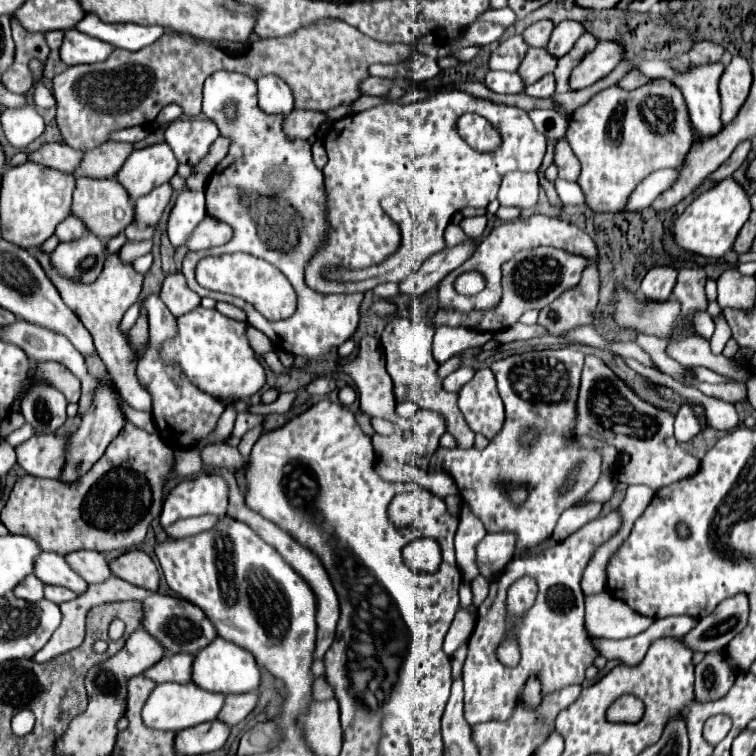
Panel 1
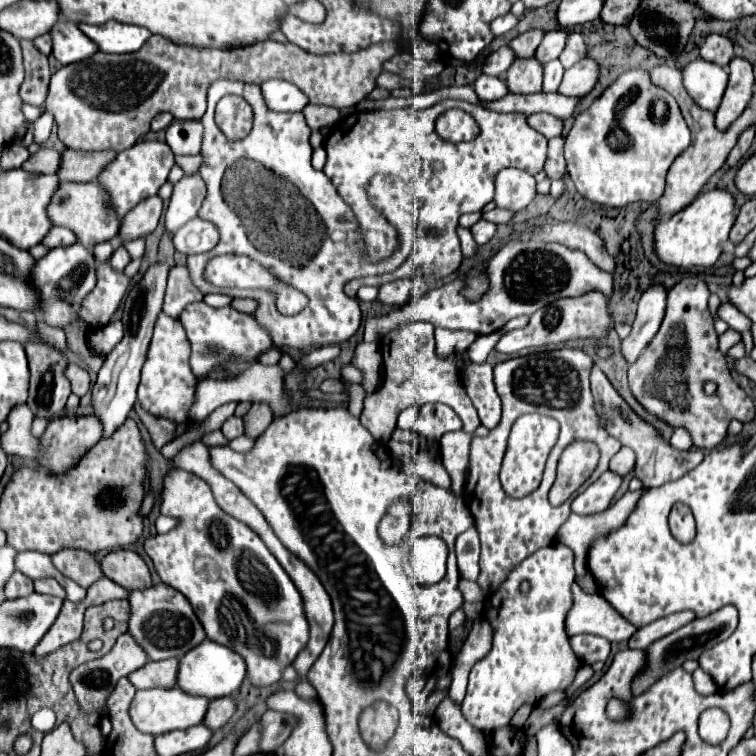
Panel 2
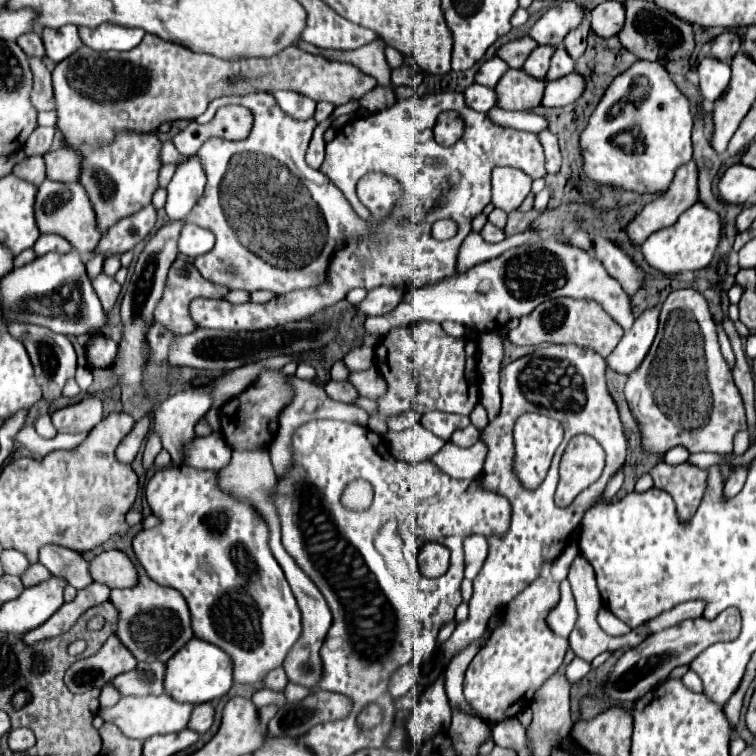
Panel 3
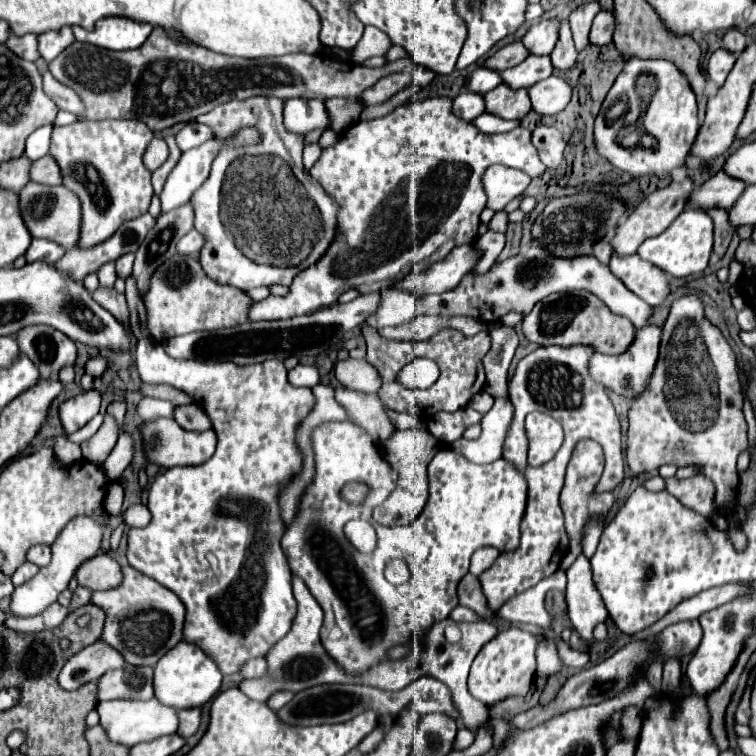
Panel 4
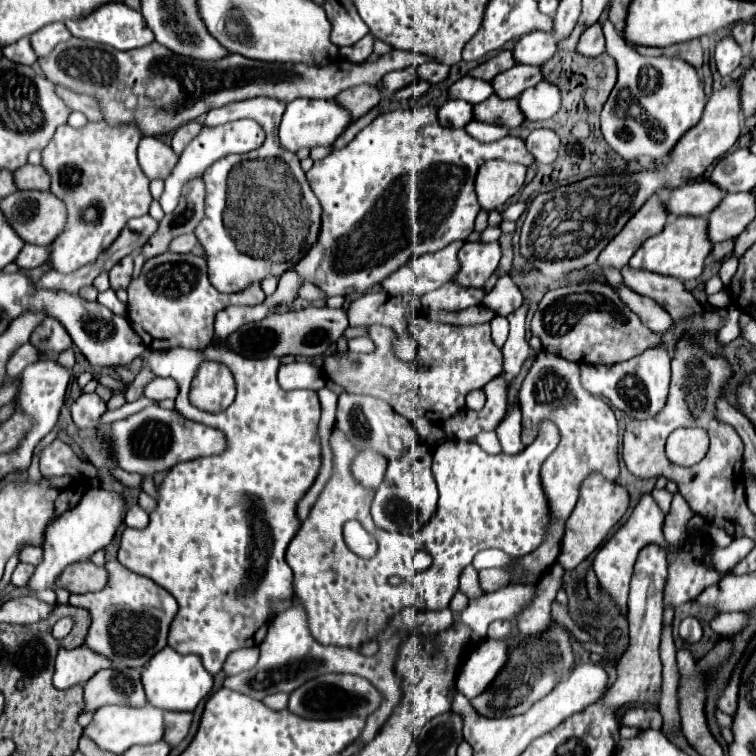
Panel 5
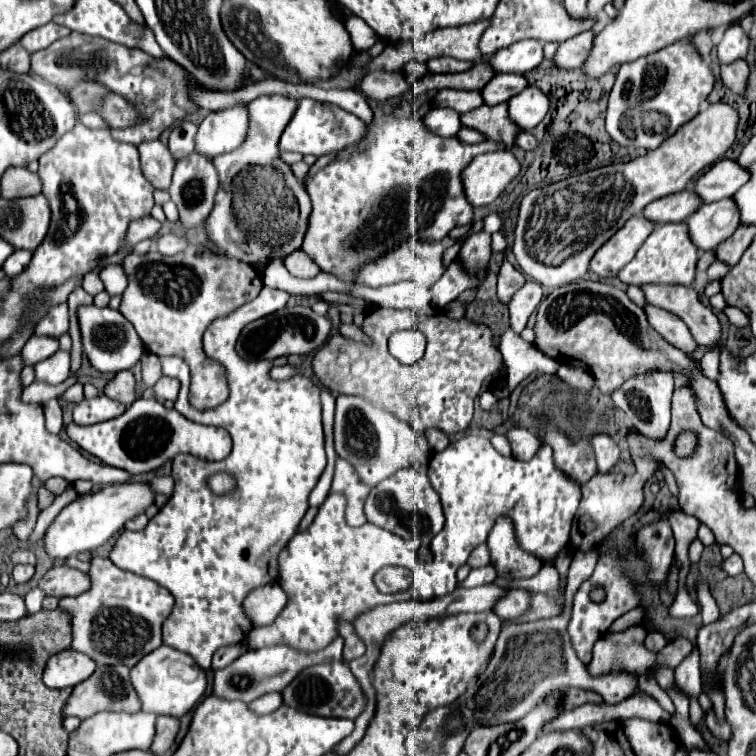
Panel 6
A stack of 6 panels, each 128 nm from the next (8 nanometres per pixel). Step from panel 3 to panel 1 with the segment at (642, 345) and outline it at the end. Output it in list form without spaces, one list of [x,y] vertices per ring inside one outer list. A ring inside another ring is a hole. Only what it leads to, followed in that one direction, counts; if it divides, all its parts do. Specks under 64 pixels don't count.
[[[670,266],[652,268],[640,286],[640,300],[644,302],[666,302],[676,284],[678,272]]]

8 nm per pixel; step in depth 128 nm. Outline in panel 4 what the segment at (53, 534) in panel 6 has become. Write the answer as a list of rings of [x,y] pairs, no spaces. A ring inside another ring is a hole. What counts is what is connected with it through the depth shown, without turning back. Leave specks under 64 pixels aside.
[[[76,516],[74,520],[70,520],[64,526],[64,530],[58,534],[54,544],[50,546],[52,548],[52,562],[48,566],[42,566],[32,580],[28,580],[26,584],[22,584],[14,590],[14,594],[12,594],[12,614],[14,616],[34,616],[34,614],[42,612],[48,604],[56,602],[58,594],[68,588],[68,582],[72,580],[76,568],[84,560],[98,554],[98,550],[102,546],[104,530],[106,530],[106,526],[100,524],[98,520],[90,518],[90,516]]]

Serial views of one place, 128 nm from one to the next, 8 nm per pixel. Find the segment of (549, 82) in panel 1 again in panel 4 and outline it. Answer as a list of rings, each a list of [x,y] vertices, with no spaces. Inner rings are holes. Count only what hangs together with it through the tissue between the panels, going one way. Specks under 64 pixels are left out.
[[[564,18],[560,20],[560,38],[558,44],[552,52],[552,66],[558,70],[568,70],[572,68],[572,64],[576,62],[578,52],[574,50],[574,40],[572,40],[572,32],[570,32],[570,20]]]

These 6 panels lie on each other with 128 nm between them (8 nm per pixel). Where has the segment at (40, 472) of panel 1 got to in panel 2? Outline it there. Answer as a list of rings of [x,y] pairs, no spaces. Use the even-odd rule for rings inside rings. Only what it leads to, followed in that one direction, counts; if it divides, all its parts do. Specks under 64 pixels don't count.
[[[62,416],[50,420],[42,444],[42,468],[48,472],[66,472],[102,438],[102,422],[98,416]]]

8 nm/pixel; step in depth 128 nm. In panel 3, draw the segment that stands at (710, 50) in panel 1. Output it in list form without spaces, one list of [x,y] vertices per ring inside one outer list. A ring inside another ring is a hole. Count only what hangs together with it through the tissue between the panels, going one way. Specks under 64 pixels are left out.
[[[724,32],[720,36],[714,38],[712,42],[712,54],[718,58],[718,60],[726,60],[730,62],[734,58],[734,54],[740,50],[740,36],[734,34],[734,32]]]

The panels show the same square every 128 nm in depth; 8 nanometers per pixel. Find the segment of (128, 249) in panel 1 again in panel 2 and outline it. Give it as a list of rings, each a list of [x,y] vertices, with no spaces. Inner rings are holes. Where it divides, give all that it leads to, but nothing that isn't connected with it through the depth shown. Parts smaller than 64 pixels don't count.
[[[118,246],[118,248],[114,250],[112,258],[110,258],[110,266],[112,266],[114,270],[122,272],[122,270],[126,268],[126,264],[128,264],[128,262],[130,262],[130,256],[128,256],[128,252],[126,252],[122,246]]]

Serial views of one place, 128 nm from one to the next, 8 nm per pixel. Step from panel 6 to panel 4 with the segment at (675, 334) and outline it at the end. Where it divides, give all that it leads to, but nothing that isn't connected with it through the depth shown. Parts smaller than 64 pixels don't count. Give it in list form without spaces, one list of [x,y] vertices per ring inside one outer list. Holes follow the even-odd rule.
[[[532,246],[526,254],[518,254],[500,264],[494,264],[490,272],[484,276],[466,274],[462,282],[444,294],[424,296],[424,314],[442,314],[442,316],[472,316],[482,322],[496,322],[506,312],[522,312],[528,314],[534,304],[554,292],[562,292],[568,288],[584,288],[596,292],[608,308],[620,316],[628,316],[636,328],[644,328],[652,316],[652,306],[632,294],[604,264],[600,264],[594,256],[580,256],[576,260],[556,260],[548,256],[544,248]]]

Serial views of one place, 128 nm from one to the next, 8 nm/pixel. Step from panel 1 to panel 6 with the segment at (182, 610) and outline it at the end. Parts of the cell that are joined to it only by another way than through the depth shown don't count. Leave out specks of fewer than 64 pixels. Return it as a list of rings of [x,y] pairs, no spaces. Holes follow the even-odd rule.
[[[110,558],[90,560],[90,590],[74,596],[60,598],[58,608],[70,614],[72,622],[72,650],[86,654],[96,664],[124,664],[132,668],[146,654],[162,646],[162,622],[168,618],[174,606],[174,596],[160,584],[140,578],[132,572],[120,570]]]

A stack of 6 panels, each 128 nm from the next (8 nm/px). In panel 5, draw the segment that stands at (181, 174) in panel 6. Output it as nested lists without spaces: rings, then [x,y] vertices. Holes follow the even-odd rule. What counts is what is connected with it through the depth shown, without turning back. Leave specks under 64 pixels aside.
[[[202,176],[188,180],[182,186],[182,194],[180,194],[180,202],[178,202],[176,210],[172,214],[164,216],[164,220],[160,222],[154,236],[142,248],[144,256],[152,258],[158,254],[164,254],[168,250],[168,244],[172,242],[172,238],[194,232],[194,228],[204,218],[204,198],[206,198],[206,190],[204,190]]]

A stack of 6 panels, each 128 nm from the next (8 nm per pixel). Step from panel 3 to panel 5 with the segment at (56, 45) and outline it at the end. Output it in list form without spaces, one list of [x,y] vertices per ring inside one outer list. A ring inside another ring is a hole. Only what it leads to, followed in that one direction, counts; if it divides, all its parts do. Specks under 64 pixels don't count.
[[[56,22],[56,24],[48,24],[46,28],[34,32],[30,36],[30,44],[32,44],[36,56],[48,56],[48,52],[52,52],[52,48],[58,42],[66,42],[70,38],[72,38],[72,34],[64,26],[64,22]]]

